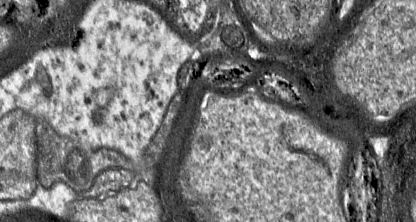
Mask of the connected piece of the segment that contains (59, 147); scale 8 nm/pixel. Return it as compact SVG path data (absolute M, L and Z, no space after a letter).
M44 119L35 120L37 183L43 187L50 188L56 182L63 182L78 194L89 189L95 178L104 170L133 170L130 160L120 152L108 148L86 148L79 142L57 133Z

